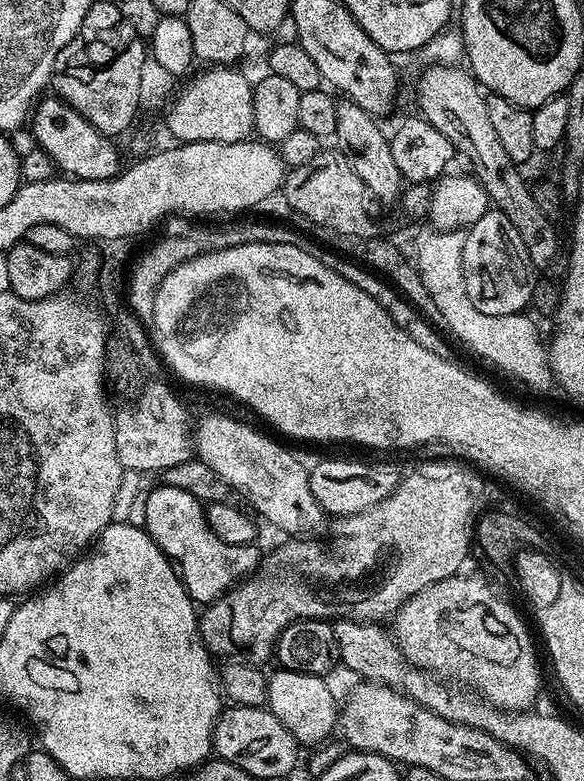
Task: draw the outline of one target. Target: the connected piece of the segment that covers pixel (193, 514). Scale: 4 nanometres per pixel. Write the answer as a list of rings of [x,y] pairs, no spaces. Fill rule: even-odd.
[[[164,484],[144,500],[142,527],[148,537],[164,551],[178,569],[188,597],[197,605],[207,606],[235,588],[245,576],[251,576],[260,566],[262,552],[255,543],[231,544],[222,542],[208,525],[206,508],[196,501],[192,492]]]

